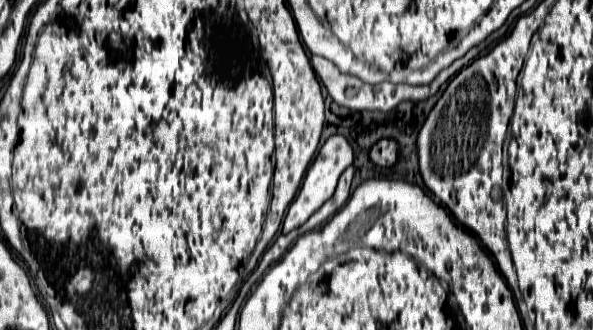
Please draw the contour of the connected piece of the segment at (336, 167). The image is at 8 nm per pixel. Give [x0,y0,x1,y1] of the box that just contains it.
[283,135,353,233]

